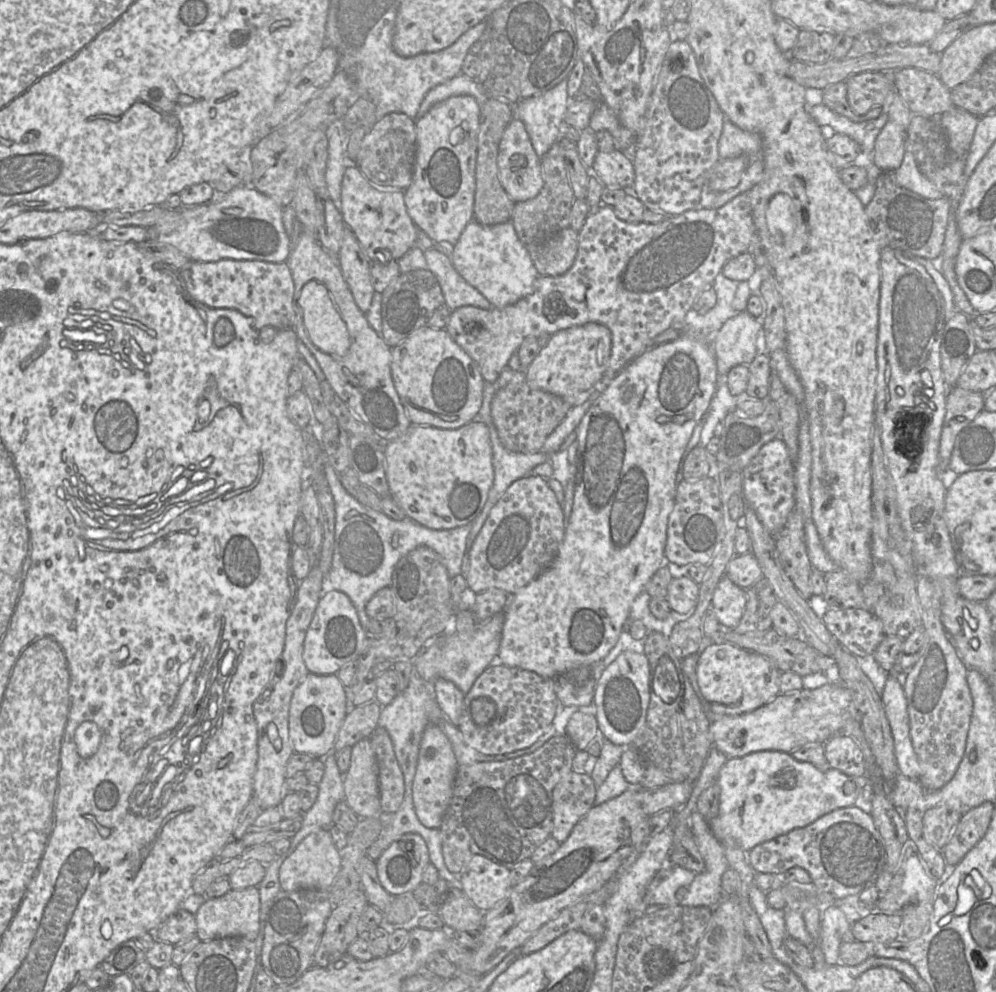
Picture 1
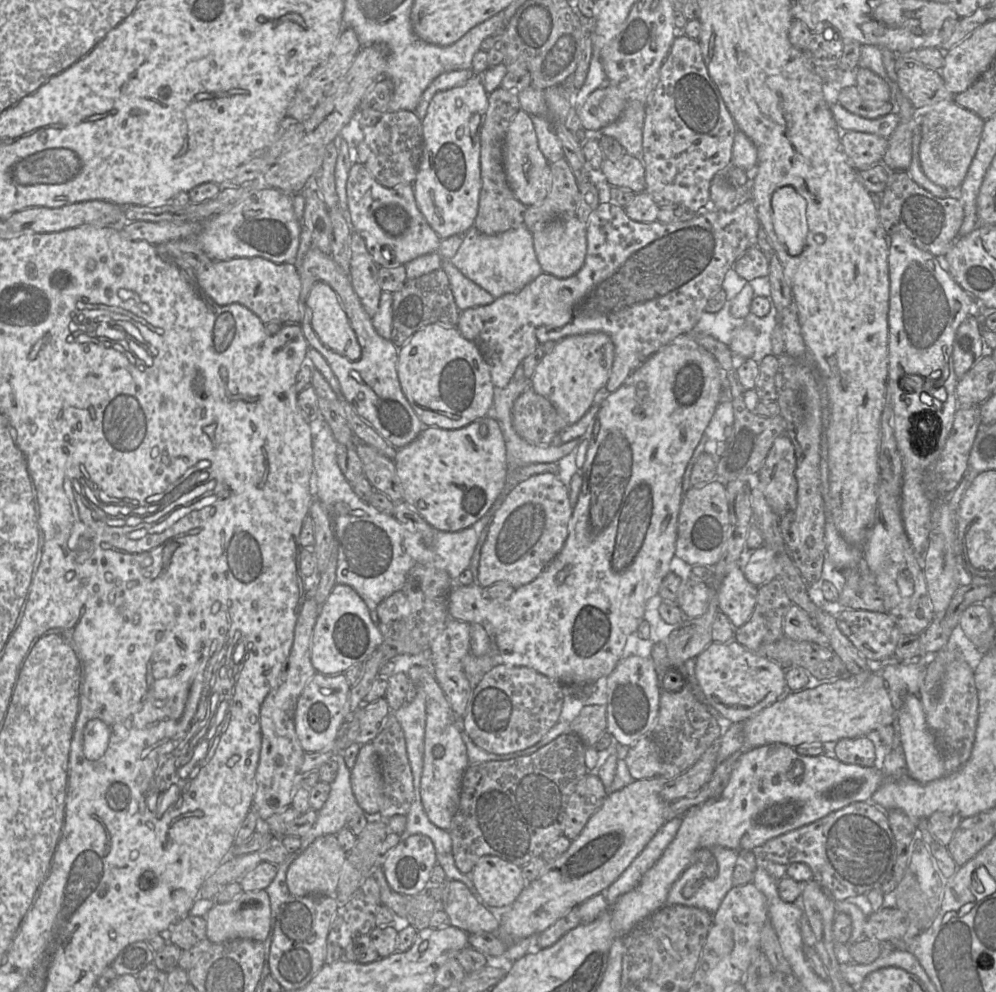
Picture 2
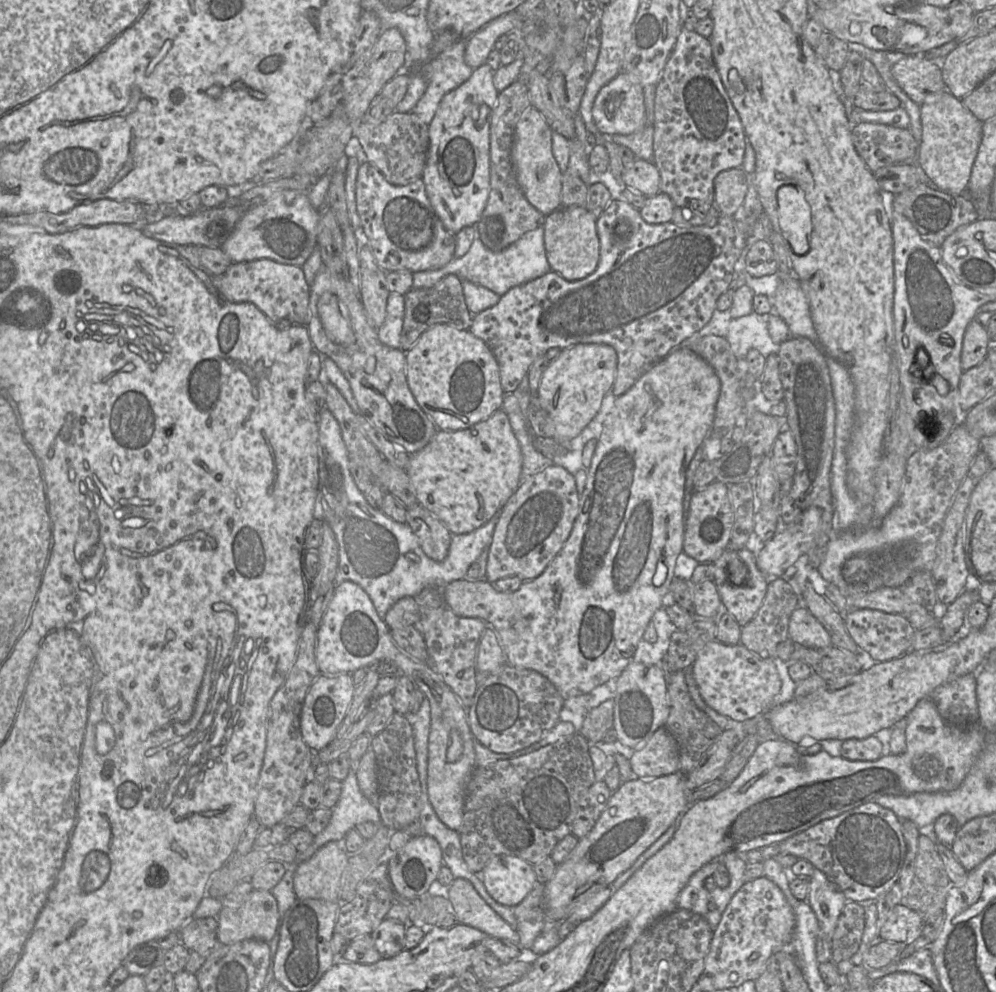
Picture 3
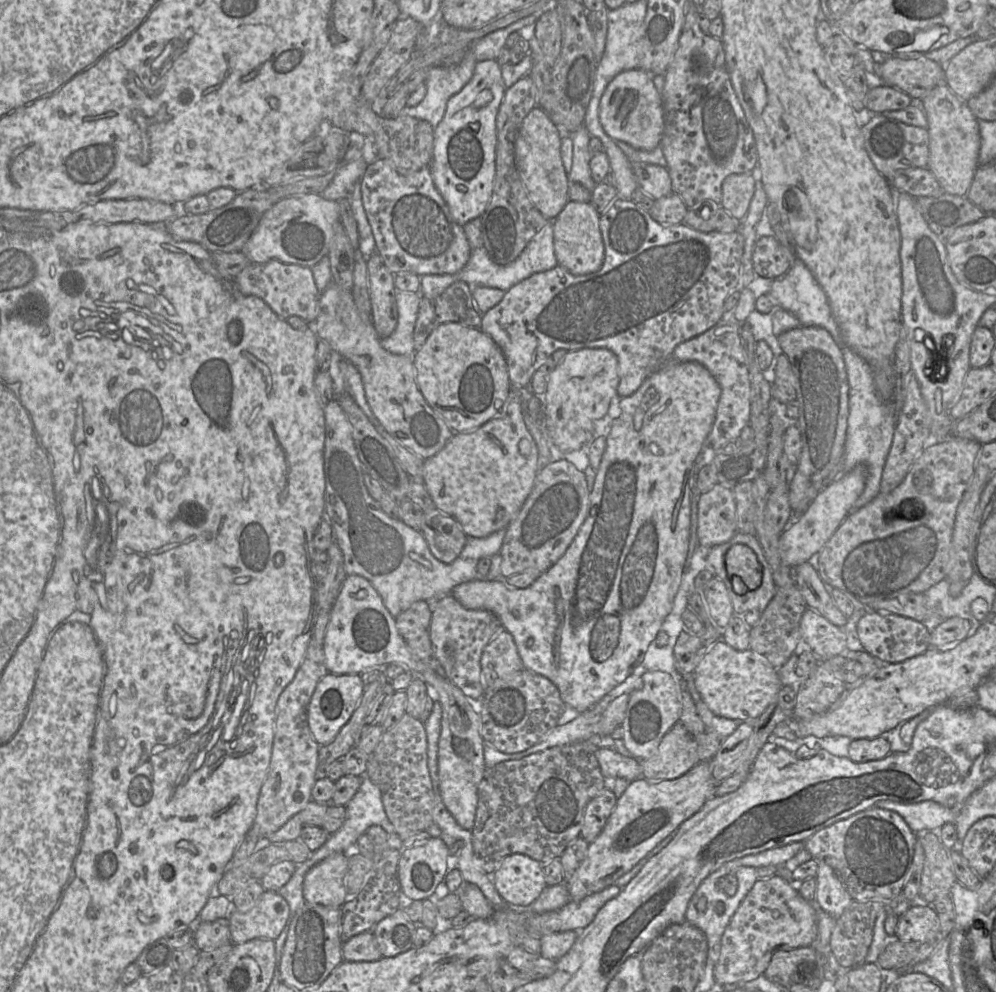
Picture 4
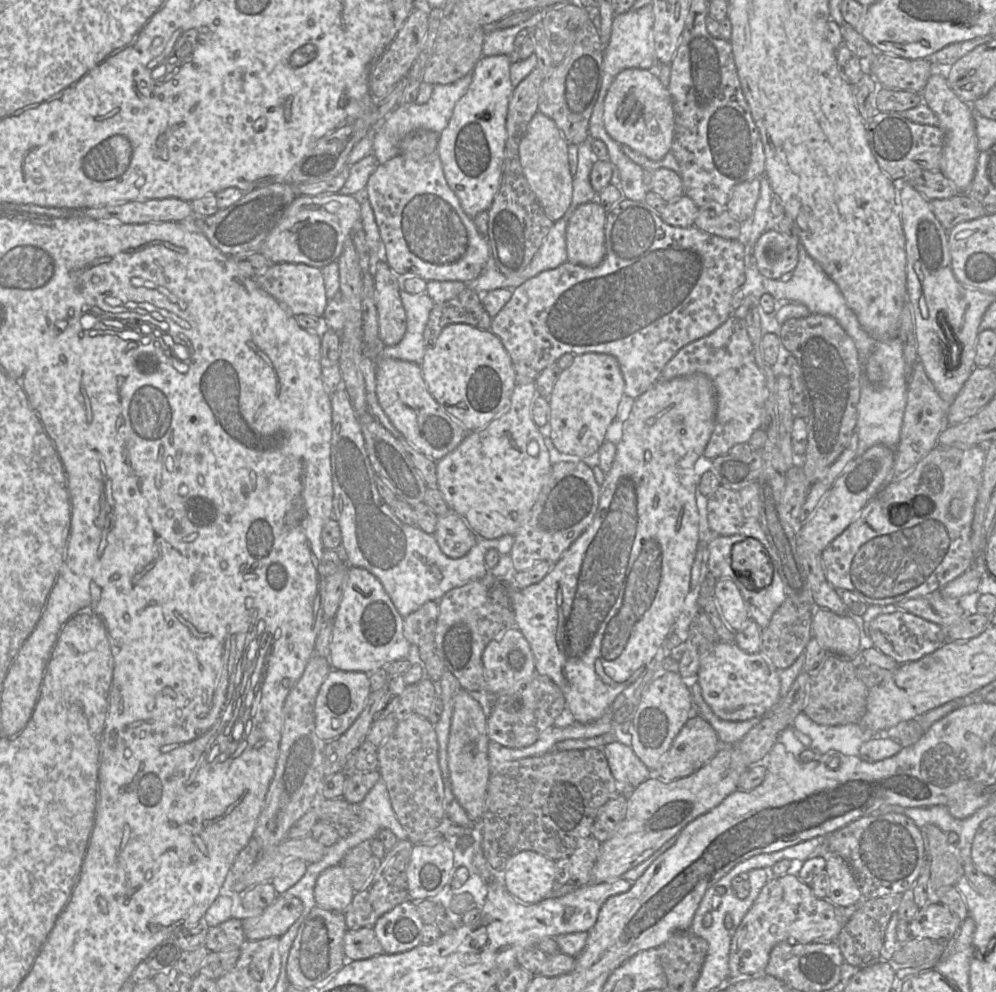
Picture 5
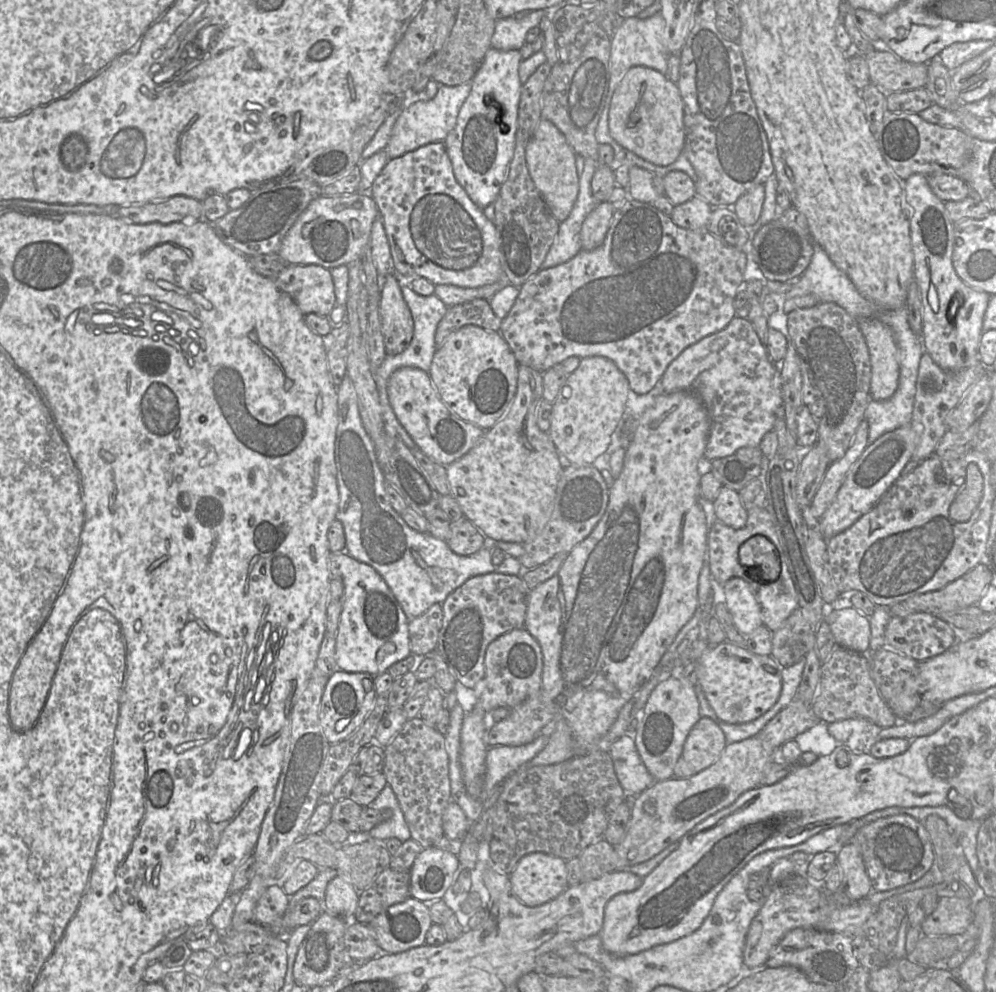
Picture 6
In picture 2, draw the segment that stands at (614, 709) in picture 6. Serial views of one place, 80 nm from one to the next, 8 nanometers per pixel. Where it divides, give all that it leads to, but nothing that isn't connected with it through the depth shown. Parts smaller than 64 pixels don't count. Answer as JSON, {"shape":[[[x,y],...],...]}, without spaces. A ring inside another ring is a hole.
{"shape":[[[670,343],[650,356],[615,392],[609,393],[597,412],[585,461],[580,468],[581,489],[568,523],[568,535],[560,552],[536,579],[517,588],[504,601],[489,599],[485,595],[485,589],[477,583],[466,586],[453,585],[448,594],[449,616],[455,620],[479,623],[488,627],[498,651],[500,663],[533,669],[563,686],[594,684],[599,679],[606,678],[623,659],[622,653],[628,636],[637,633],[640,623],[644,620],[648,600],[658,594],[661,582],[670,572],[670,562],[675,556],[678,515],[694,465],[691,464],[691,459],[722,399],[722,394],[721,369],[714,357],[705,349],[688,348]]]}

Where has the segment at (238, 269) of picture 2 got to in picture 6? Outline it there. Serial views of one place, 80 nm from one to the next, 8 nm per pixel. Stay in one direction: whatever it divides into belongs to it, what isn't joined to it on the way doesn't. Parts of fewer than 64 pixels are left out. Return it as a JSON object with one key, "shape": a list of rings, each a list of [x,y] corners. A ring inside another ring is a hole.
{"shape":[[[290,264],[277,276],[268,278],[274,281],[279,290],[292,298],[303,315],[317,314],[327,317],[337,305],[331,272],[320,265]]]}

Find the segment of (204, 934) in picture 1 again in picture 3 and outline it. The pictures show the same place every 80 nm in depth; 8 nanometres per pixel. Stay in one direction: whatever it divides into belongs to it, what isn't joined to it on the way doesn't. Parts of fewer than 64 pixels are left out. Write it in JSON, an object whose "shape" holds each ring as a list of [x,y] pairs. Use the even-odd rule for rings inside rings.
{"shape":[[[253,890],[238,906],[223,906],[216,916],[217,938],[230,945],[242,940],[269,942],[280,925],[278,904],[268,890]]]}

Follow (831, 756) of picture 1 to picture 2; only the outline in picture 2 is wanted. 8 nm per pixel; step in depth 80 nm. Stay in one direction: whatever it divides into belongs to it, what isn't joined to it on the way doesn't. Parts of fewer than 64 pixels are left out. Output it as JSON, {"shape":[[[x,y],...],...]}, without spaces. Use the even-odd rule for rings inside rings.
{"shape":[[[866,736],[837,741],[835,755],[837,760],[845,764],[871,767],[876,762],[874,742]]]}

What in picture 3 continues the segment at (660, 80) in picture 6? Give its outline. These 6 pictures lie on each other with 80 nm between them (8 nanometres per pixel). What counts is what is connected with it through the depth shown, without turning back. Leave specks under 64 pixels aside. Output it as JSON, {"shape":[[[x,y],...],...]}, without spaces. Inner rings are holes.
{"shape":[[[620,73],[598,92],[592,116],[603,135],[629,135],[647,123],[643,88],[626,73]]]}

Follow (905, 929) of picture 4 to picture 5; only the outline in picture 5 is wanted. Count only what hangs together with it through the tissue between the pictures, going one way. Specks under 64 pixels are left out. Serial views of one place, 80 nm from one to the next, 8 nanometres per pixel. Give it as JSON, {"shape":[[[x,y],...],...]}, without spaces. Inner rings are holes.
{"shape":[[[941,903],[919,908],[908,923],[908,931],[913,939],[951,939],[963,921]]]}

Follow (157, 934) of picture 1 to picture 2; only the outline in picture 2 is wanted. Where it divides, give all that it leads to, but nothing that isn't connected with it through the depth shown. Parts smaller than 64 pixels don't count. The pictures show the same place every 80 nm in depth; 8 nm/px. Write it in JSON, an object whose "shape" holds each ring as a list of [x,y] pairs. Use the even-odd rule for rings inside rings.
{"shape":[[[188,914],[159,935],[167,937],[170,943],[180,949],[187,950],[207,939],[206,928],[206,920],[203,917]]]}

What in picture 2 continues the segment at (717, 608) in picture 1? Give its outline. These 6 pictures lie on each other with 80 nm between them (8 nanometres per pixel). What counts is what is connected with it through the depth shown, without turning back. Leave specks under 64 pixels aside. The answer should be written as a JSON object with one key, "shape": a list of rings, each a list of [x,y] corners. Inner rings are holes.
{"shape":[[[745,549],[740,562],[734,564],[722,579],[718,591],[718,609],[739,628],[751,617],[758,588],[750,583],[742,572],[742,561],[747,561],[754,550]]]}

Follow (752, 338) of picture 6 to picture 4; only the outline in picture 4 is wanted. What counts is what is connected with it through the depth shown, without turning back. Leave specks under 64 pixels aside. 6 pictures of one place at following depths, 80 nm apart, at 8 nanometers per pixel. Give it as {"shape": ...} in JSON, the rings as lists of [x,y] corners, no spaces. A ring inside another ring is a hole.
{"shape":[[[718,322],[708,331],[679,344],[668,362],[695,361],[705,366],[721,388],[716,418],[705,447],[721,449],[739,438],[744,427],[749,426],[751,388],[749,379],[749,357],[744,349],[740,325]]]}

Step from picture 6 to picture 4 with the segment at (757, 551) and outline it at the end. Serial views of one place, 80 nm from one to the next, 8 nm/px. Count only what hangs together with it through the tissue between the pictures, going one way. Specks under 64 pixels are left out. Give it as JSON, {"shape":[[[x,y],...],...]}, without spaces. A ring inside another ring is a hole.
{"shape":[[[744,544],[732,546],[726,554],[726,571],[728,576],[738,576],[749,590],[761,585],[762,566],[756,554]]]}

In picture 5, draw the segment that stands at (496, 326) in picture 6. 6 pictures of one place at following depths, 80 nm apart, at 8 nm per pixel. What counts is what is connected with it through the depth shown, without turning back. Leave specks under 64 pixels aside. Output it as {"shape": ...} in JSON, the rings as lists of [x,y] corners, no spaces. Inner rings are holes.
{"shape":[[[466,289],[448,301],[435,303],[424,330],[425,345],[433,346],[447,325],[465,323],[489,330],[491,322],[492,317],[484,309],[480,294]]]}

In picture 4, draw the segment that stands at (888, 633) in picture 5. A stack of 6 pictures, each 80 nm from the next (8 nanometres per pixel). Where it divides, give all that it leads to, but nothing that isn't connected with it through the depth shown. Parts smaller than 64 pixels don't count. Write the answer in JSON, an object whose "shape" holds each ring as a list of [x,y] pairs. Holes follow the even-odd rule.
{"shape":[[[865,614],[857,623],[857,634],[863,650],[885,663],[903,662],[930,648],[930,628],[927,625],[895,614]]]}

